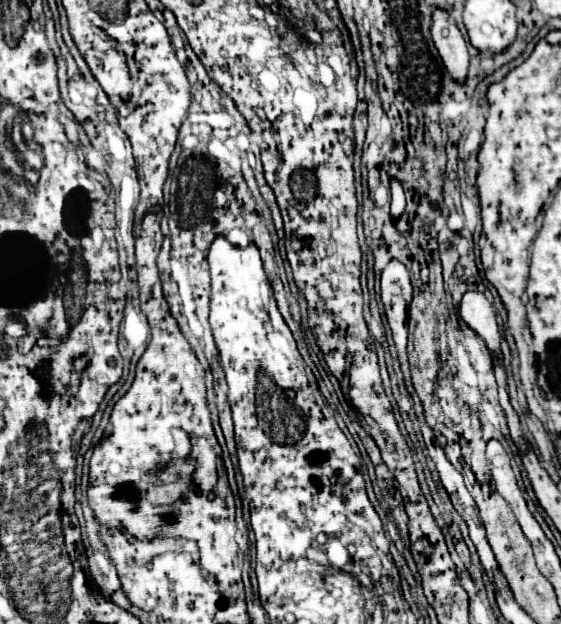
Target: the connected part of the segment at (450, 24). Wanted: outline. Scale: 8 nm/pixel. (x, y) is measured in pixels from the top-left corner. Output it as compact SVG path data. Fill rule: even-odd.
M445 10L433 12L433 26L431 26L433 42L439 50L439 56L449 72L449 76L457 84L465 84L467 68L469 68L469 52L467 44L455 26L453 18Z

